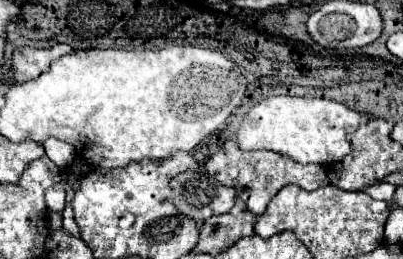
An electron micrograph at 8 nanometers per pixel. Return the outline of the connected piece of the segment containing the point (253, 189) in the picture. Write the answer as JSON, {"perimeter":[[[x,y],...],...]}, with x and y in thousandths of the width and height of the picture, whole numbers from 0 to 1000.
{"perimeter":[[[566,537],[516,622],[511,660],[541,691],[541,707],[596,730],[596,768],[610,784],[610,807],[630,830],[650,830],[670,784],[670,768],[710,714],[739,714],[754,730],[789,730],[809,714],[814,683],[799,637],[749,637],[725,622],[710,598],[680,583],[596,583],[581,537]]]}

